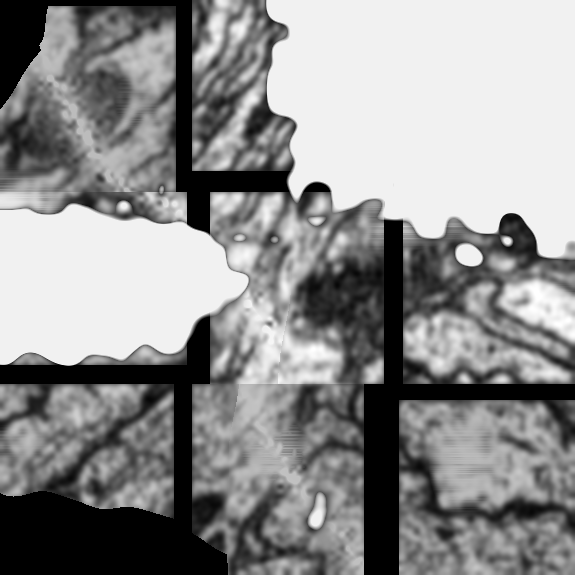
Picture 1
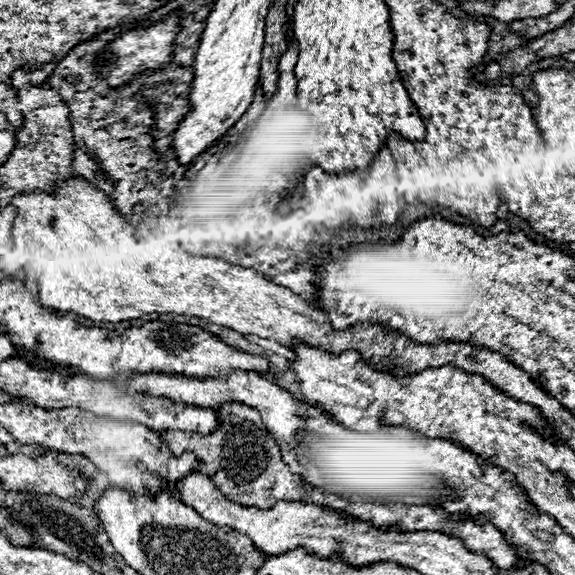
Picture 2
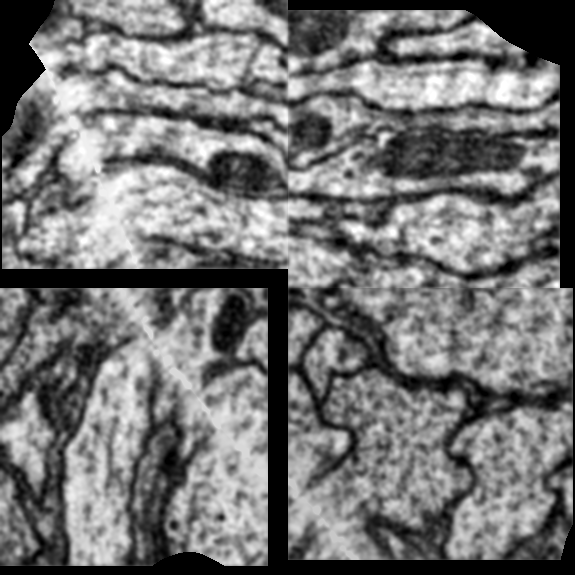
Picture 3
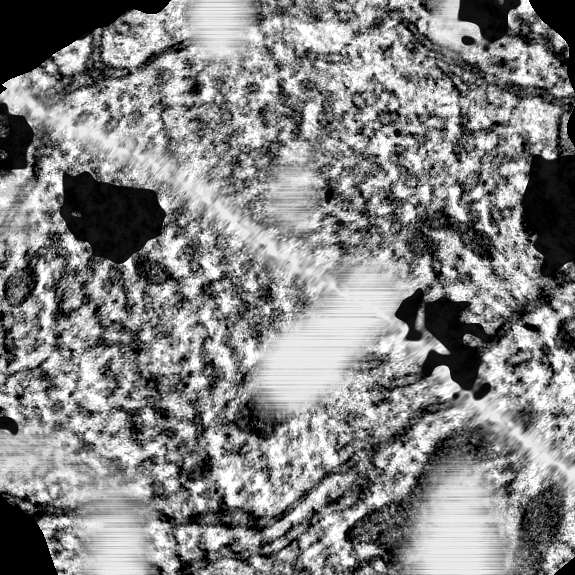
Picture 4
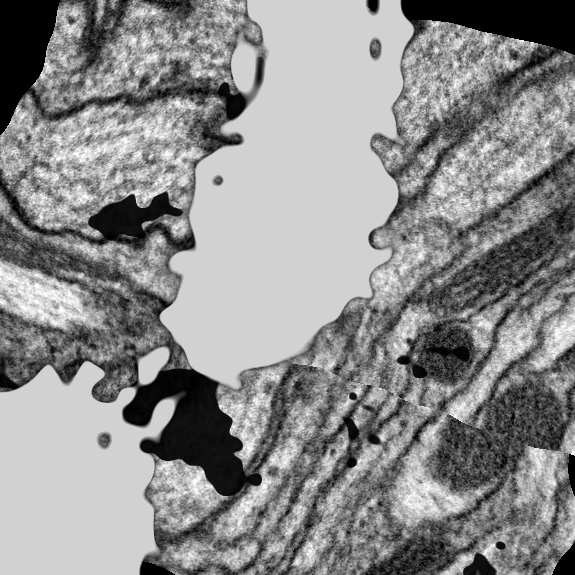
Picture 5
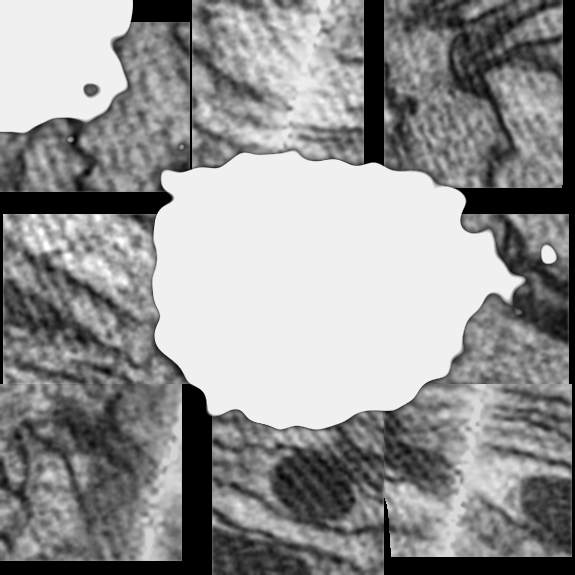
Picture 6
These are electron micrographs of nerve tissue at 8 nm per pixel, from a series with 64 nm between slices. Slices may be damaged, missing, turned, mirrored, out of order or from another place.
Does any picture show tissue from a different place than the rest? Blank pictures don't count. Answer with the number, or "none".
4

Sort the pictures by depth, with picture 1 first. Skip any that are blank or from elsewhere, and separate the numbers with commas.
1, 6, 5, 2, 3

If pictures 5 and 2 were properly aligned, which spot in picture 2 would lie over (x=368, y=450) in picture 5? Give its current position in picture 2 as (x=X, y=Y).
(x=133, y=438)

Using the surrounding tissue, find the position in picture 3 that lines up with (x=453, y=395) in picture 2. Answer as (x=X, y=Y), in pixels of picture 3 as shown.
(x=487, y=253)

